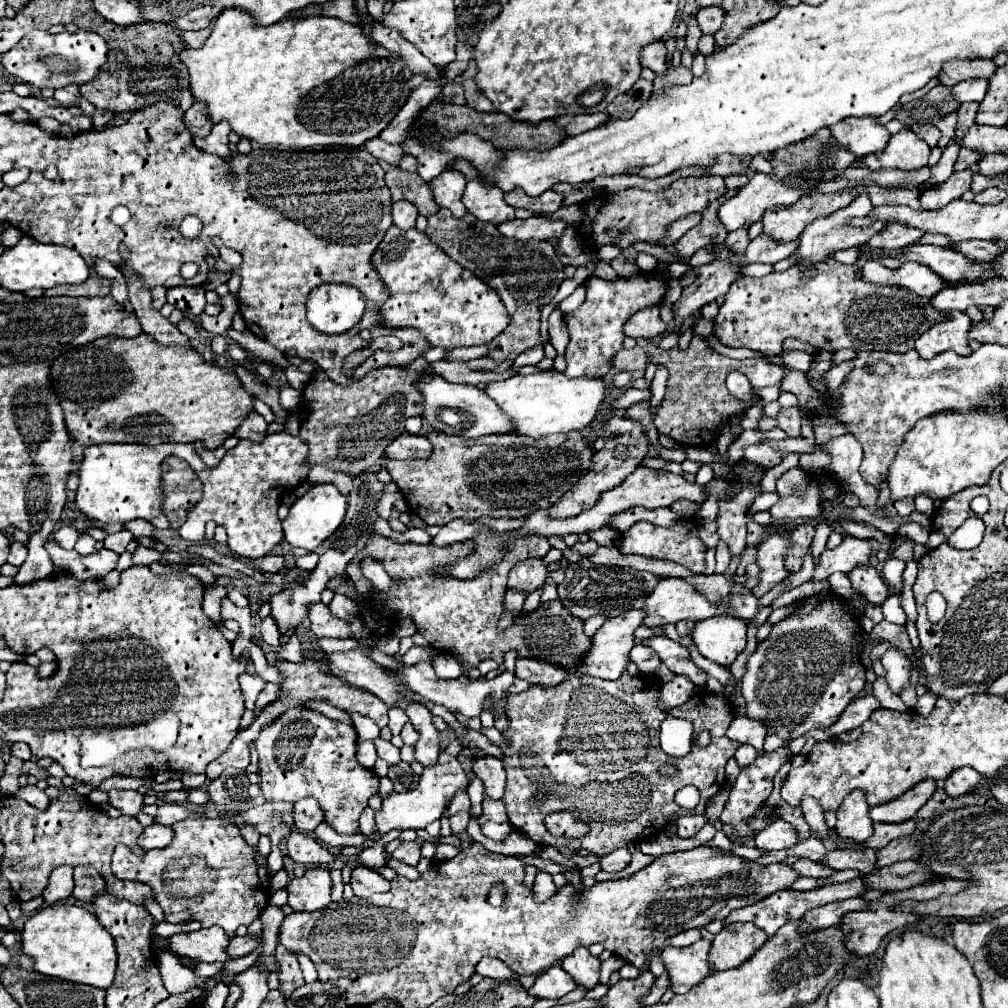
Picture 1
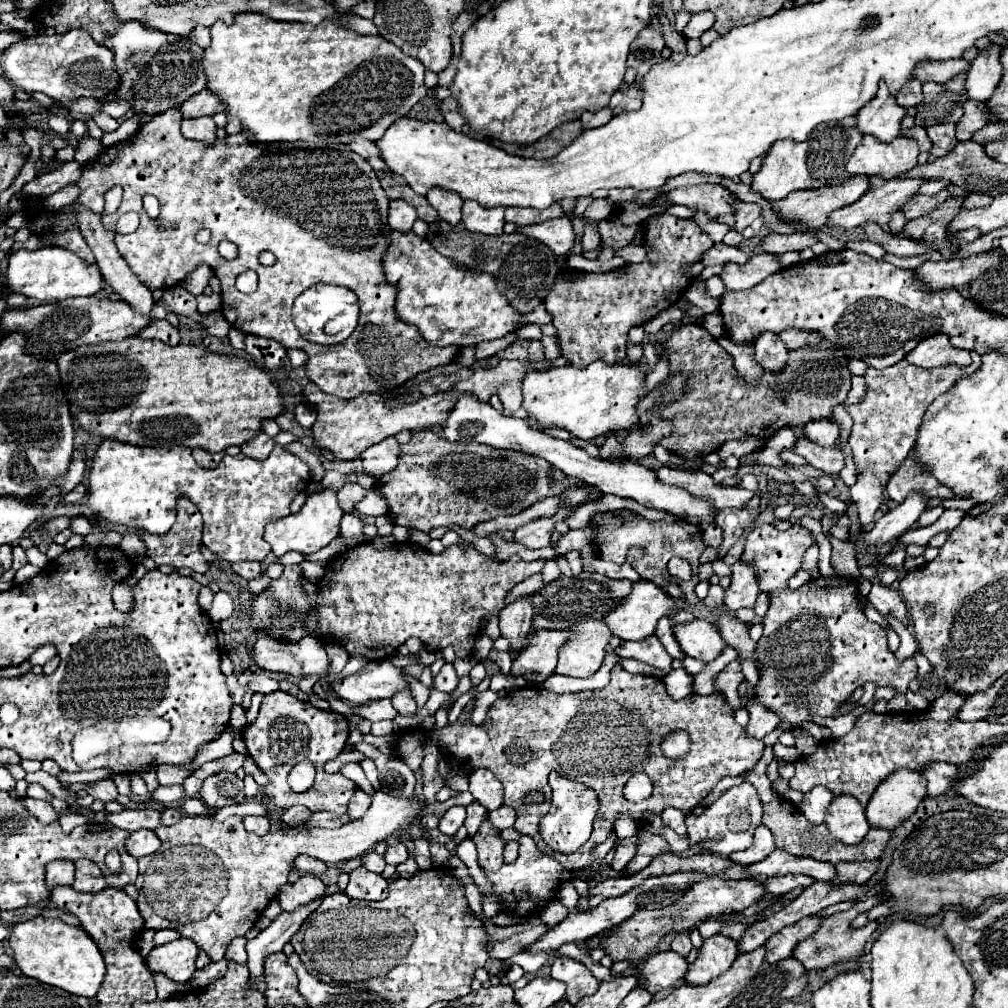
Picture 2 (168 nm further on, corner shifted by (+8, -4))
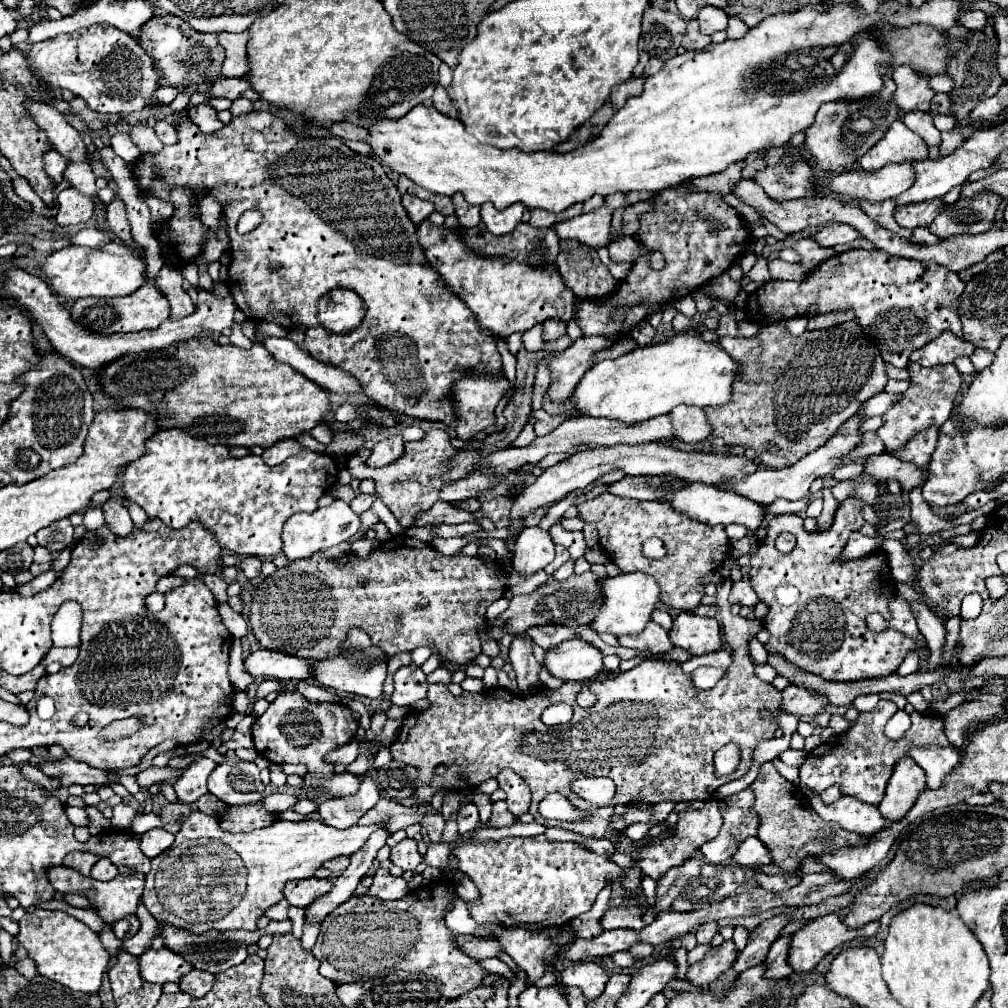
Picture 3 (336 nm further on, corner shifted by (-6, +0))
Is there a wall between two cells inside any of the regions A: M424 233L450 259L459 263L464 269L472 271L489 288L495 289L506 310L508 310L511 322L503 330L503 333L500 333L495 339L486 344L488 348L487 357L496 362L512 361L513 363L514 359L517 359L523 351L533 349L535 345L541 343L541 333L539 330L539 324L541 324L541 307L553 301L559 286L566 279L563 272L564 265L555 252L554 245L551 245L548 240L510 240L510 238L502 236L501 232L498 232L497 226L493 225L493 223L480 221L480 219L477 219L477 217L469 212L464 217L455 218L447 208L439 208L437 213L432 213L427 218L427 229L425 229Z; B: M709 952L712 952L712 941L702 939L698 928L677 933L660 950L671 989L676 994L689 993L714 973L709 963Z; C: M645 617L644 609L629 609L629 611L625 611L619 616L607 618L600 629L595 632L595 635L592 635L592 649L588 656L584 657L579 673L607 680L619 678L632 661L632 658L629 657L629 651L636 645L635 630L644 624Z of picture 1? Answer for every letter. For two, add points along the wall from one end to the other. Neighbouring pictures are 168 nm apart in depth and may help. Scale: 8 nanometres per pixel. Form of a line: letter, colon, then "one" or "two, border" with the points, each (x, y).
A: one
B: two, border (701, 938), (685, 946), (674, 946), (668, 943)
C: one

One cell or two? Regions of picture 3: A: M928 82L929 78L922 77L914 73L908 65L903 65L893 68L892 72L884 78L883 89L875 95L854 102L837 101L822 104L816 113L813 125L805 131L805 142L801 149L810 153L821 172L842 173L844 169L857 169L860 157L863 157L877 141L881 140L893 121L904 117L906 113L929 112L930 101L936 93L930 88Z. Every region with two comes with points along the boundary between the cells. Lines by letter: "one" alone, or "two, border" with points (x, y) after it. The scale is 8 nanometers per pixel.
A: two, border (891, 73), (895, 88), (890, 100), (898, 109), (898, 117)

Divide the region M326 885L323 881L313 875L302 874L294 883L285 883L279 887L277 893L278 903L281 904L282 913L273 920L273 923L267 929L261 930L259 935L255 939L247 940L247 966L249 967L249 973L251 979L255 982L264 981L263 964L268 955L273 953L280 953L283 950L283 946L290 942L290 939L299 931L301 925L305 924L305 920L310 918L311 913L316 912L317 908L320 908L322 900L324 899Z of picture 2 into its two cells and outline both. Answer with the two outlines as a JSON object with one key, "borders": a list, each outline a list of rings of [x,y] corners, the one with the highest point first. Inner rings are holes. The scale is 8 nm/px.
{"borders":[[[[302,874],[294,883],[288,882],[279,887],[278,903],[282,911],[294,911],[300,905],[308,905],[317,897],[325,896],[325,888],[326,885],[319,877]]],[[[324,896],[317,897],[308,905],[300,905],[294,911],[282,911],[281,915],[273,920],[267,929],[261,930],[255,939],[247,940],[247,966],[251,979],[255,982],[264,981],[263,964],[268,955],[280,953],[283,946],[299,931],[305,920],[310,918],[311,913],[320,908]]]]}

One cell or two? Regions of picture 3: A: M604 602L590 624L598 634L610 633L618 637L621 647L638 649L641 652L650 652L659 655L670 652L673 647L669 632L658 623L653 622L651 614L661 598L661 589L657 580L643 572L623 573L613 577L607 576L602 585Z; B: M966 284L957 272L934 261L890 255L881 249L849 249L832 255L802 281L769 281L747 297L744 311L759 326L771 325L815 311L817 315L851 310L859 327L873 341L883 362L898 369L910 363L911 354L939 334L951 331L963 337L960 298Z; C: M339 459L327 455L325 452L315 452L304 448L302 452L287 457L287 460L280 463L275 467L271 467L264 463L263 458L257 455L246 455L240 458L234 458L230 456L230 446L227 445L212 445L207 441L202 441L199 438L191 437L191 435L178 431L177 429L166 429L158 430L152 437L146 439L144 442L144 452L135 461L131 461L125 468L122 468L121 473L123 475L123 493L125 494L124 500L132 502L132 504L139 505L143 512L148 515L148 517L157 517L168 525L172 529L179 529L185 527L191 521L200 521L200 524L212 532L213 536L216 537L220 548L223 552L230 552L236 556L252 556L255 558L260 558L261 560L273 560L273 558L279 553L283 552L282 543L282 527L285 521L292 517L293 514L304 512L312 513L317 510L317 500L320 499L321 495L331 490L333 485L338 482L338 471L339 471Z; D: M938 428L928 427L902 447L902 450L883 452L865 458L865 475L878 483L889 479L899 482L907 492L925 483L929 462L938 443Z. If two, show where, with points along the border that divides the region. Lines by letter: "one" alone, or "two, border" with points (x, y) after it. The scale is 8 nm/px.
A: two, border (651, 619), (642, 631), (635, 634), (622, 634), (618, 637)
B: one
C: one
D: two, border (893, 453), (902, 460), (911, 461), (927, 472)

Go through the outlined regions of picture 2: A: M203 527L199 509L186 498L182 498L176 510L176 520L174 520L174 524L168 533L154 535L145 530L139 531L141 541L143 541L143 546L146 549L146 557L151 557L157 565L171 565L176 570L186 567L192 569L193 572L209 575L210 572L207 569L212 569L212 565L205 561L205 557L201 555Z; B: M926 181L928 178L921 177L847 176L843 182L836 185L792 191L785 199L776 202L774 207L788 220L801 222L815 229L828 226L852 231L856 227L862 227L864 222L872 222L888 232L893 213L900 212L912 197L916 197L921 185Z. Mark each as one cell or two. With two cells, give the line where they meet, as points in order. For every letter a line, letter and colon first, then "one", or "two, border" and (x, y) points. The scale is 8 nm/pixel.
A: one
B: two, border (870, 178), (868, 191), (852, 203), (835, 209), (826, 220), (826, 225)

